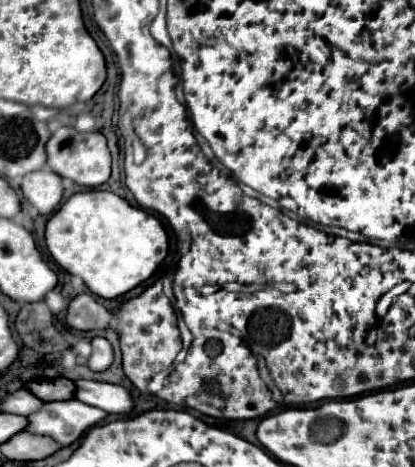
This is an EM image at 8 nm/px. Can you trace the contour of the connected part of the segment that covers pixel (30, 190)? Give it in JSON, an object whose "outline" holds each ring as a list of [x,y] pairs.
{"outline":[[[38,170],[30,172],[22,180],[22,192],[32,206],[42,214],[52,214],[62,200],[62,178],[56,172]]]}

